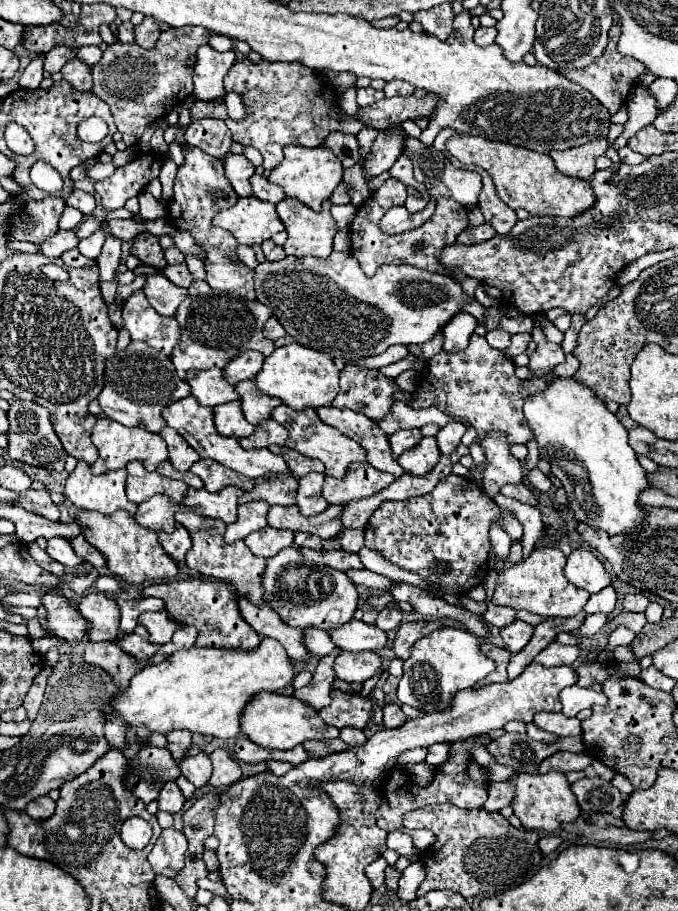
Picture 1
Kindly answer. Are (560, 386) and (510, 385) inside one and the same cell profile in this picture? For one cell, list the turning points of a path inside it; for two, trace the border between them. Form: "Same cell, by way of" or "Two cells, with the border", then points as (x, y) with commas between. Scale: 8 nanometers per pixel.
Two cells, with the border (533, 439), (530, 426), (527, 424), (523, 412), (524, 401), (526, 401), (526, 399), (531, 394), (543, 391), (545, 389), (547, 380)

